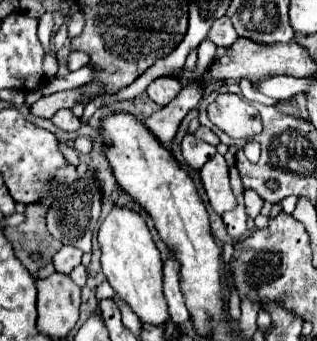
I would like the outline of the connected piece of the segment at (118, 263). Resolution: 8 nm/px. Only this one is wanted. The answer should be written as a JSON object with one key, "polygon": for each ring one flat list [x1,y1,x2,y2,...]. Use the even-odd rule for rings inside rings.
{"polygon":[[113,207,113,211,101,223,97,239,101,247,101,269,117,295,143,323,165,325,171,317,163,297,163,261,145,221,129,209]]}

